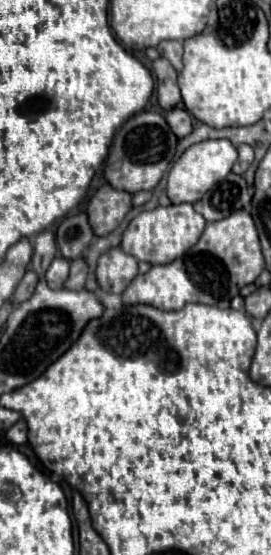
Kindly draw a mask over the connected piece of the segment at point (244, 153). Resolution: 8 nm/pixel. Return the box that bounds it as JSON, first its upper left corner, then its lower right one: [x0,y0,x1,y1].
[232,145,254,175]

